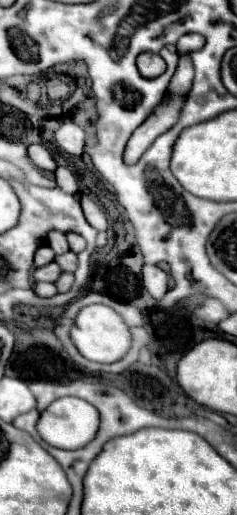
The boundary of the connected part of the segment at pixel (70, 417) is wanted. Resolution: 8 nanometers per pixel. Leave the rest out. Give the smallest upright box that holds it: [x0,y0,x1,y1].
[36,398,98,450]

